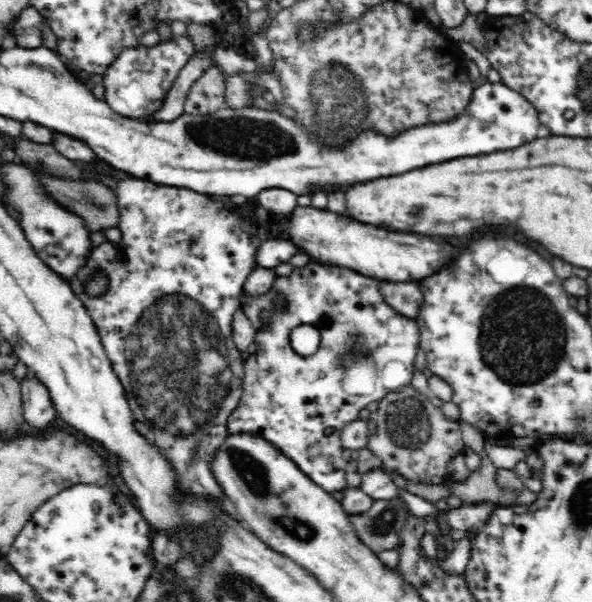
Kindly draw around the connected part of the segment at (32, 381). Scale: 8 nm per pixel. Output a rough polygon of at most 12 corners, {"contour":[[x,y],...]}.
{"contour":[[28,372],[22,418],[46,428],[57,417],[47,388]]}

